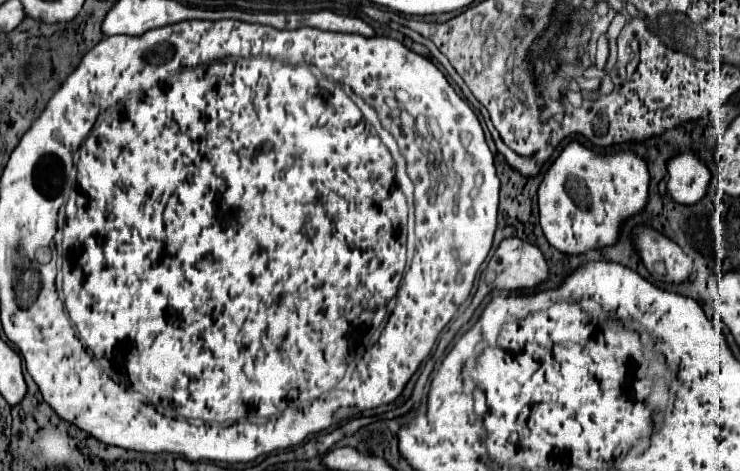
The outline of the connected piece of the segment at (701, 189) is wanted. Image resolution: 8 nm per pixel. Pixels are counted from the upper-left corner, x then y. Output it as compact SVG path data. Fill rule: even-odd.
M680 153L678 157L670 159L668 175L668 193L682 205L698 203L712 179L710 169L694 153Z

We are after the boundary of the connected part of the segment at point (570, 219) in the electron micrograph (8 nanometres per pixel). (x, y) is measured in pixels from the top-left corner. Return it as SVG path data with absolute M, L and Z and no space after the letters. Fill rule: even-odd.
M572 141L550 165L538 189L540 227L552 247L566 255L582 255L590 249L616 245L622 223L646 209L648 201L646 163L630 151L600 155Z

